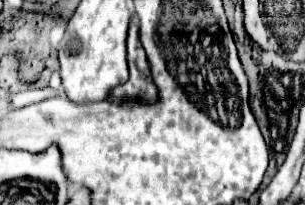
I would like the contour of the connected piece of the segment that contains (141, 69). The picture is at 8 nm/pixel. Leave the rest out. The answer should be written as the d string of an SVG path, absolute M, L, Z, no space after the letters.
M133 16L129 38L127 38L127 60L129 60L129 80L121 86L115 86L107 94L107 102L143 102L153 104L159 102L159 90L153 84L149 60L139 42L139 20Z

